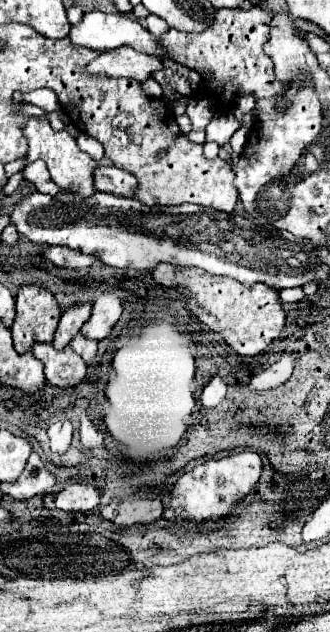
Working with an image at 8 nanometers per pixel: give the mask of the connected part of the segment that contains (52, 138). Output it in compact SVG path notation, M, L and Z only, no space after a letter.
M29 118L27 126L25 126L25 136L29 140L29 152L27 152L25 166L29 162L35 162L35 160L45 160L53 182L61 190L77 190L77 194L81 194L81 196L91 196L95 192L93 170L99 166L99 162L93 160L89 154L81 152L77 142L75 142L75 138L67 130L55 132L49 126L49 122L41 122L37 118Z

